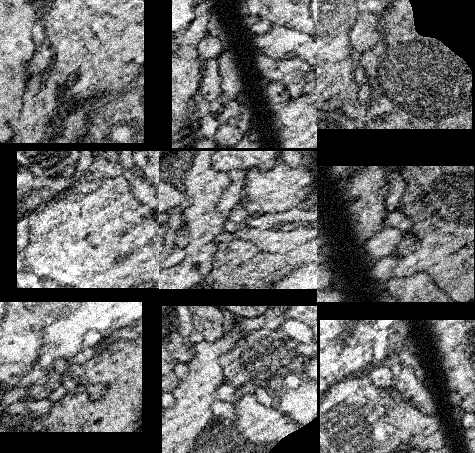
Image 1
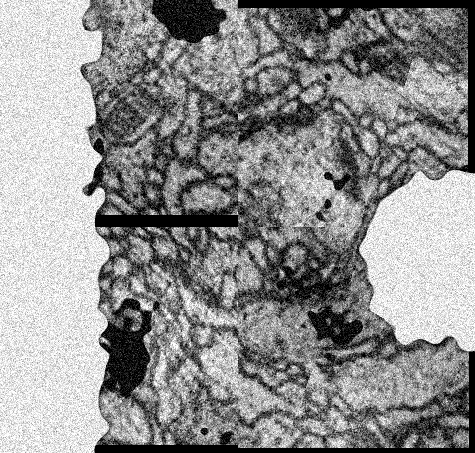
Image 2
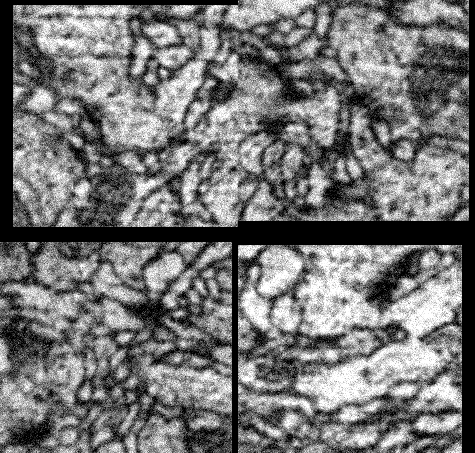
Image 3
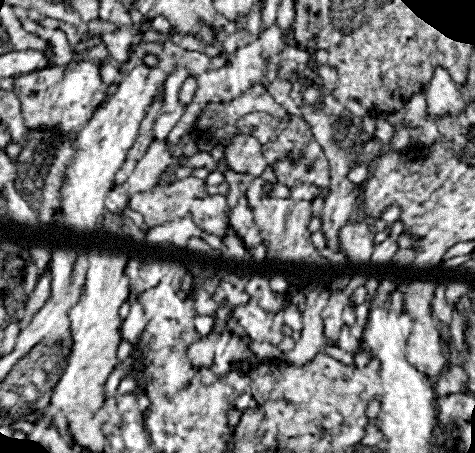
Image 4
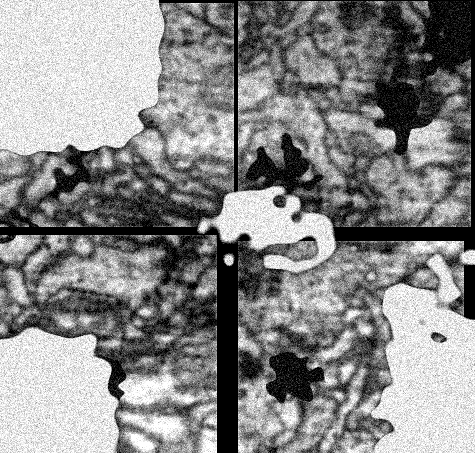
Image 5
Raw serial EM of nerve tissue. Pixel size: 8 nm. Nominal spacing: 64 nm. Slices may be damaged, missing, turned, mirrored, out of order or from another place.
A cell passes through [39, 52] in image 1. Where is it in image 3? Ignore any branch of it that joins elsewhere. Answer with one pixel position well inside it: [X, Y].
[429, 259]

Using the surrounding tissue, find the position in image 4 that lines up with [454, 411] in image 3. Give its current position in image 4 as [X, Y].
[29, 334]

